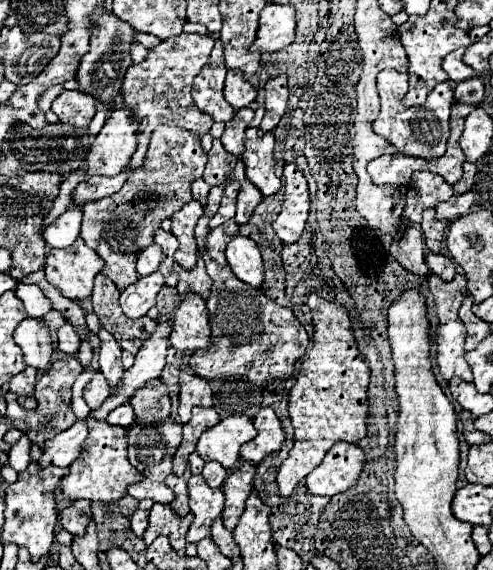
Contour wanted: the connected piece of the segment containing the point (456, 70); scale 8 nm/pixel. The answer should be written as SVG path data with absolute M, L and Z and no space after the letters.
M465 48L453 50L443 60L443 70L449 74L449 80L453 80L453 82L463 82L473 76L473 70L467 64L463 64L463 60L461 60L463 52L465 52Z

